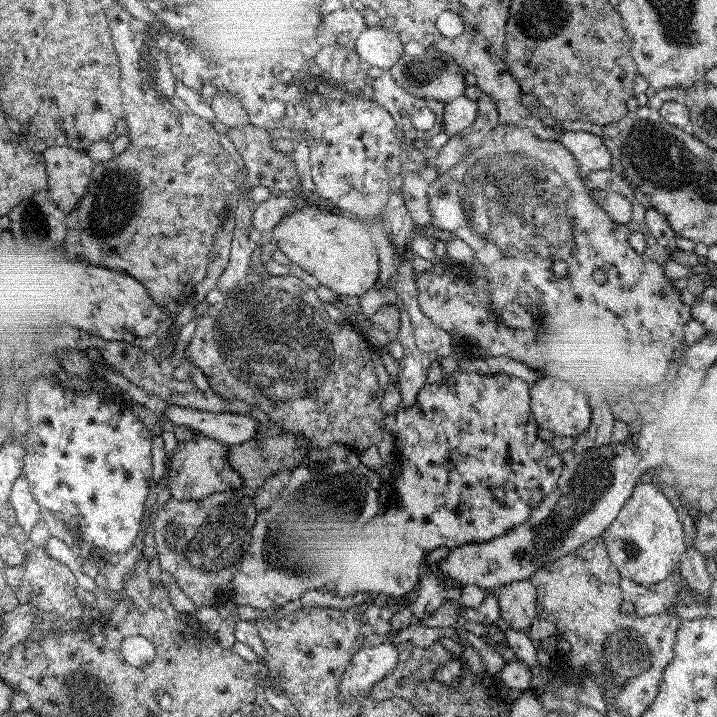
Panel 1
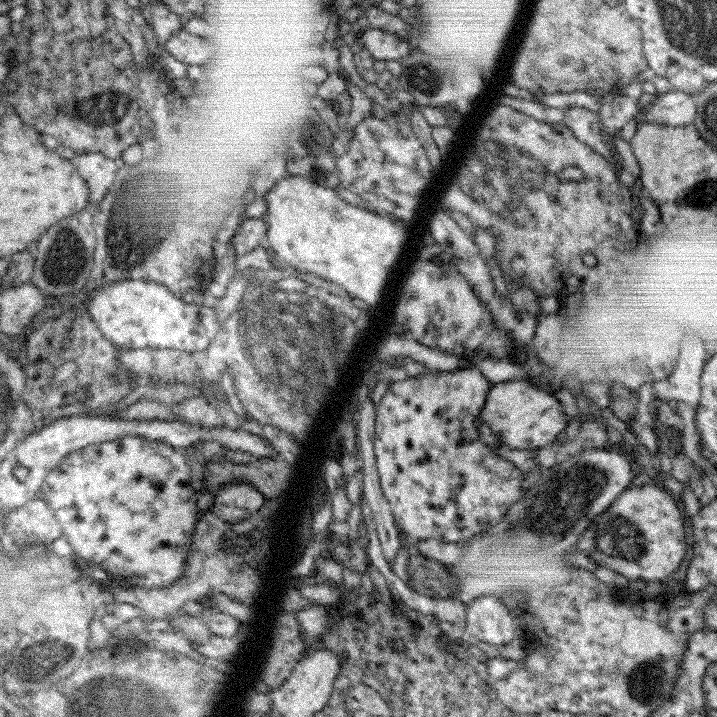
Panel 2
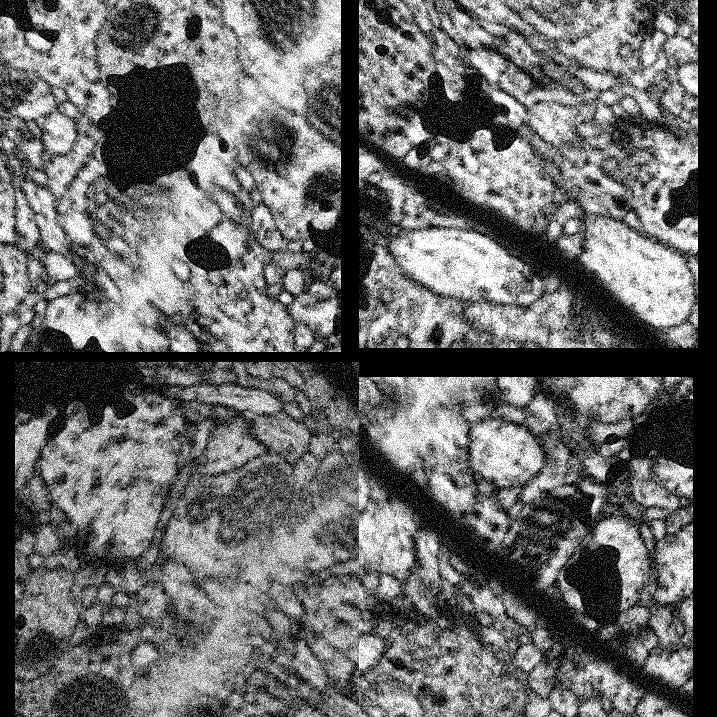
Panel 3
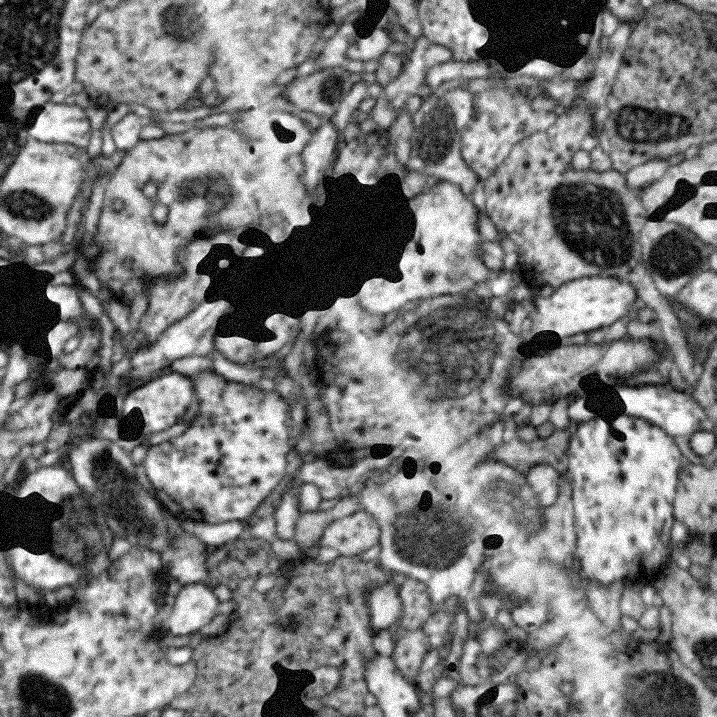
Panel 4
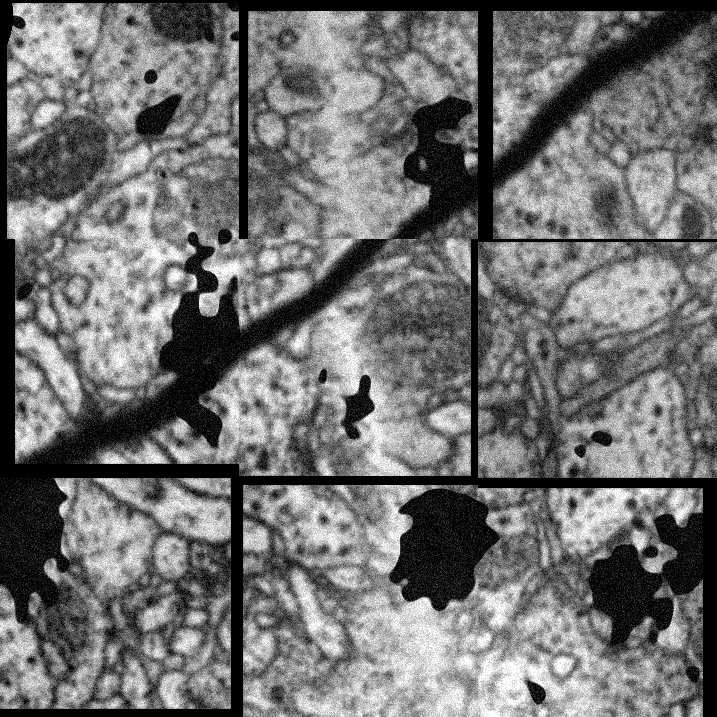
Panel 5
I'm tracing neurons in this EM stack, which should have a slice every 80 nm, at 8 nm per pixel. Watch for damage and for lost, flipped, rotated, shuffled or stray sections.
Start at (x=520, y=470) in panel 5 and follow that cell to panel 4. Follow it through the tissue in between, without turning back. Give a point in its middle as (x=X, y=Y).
(x=543, y=481)

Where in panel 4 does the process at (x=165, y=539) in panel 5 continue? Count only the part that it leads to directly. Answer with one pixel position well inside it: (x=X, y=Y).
(x=193, y=607)

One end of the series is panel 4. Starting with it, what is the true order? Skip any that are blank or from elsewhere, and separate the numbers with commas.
4, 2, 3, 1, 5

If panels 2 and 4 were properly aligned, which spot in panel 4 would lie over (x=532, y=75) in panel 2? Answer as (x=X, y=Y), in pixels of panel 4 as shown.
(x=161, y=95)

